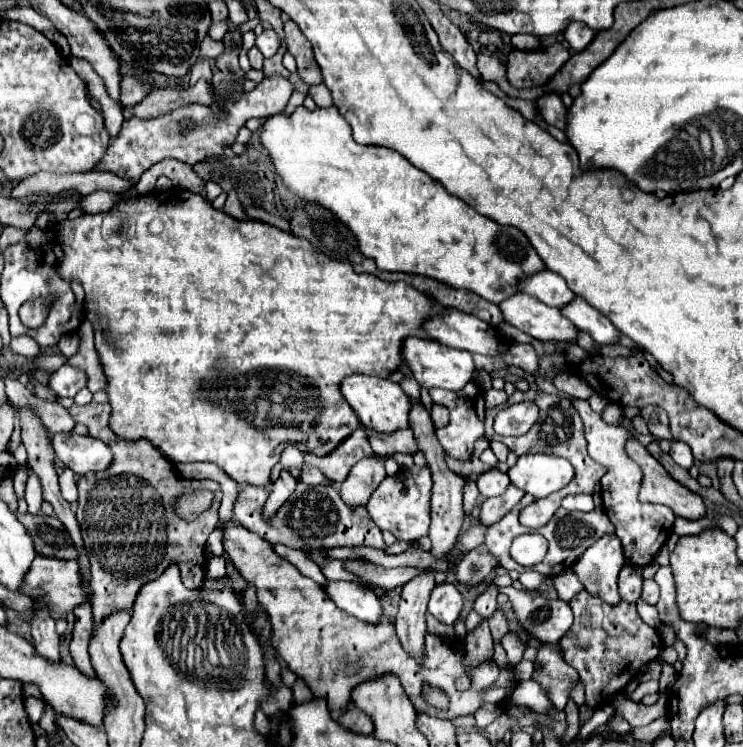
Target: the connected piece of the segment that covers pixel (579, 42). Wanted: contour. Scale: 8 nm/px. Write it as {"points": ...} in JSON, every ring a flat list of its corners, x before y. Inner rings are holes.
{"points":[[579,21,569,23,569,27,565,29,565,39,571,45,571,49,575,51,583,51,593,41,593,37,595,37,595,29]]}

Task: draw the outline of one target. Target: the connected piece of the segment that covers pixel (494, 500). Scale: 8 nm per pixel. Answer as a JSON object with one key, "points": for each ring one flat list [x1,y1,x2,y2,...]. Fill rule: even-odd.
{"points":[[513,485,507,487,507,491,501,497,491,497,485,499,481,505,481,523,485,527,495,525,501,517,505,517,505,513,509,513,509,509,513,509,513,505,517,505,521,501,525,493]]}

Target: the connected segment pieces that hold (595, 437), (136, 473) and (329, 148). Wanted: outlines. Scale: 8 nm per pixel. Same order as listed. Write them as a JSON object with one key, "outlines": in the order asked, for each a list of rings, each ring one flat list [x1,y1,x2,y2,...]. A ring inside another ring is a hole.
{"outlines":[[[571,399,571,405,577,409,577,413,581,415,585,423,585,439,589,443,587,445,589,457,593,457,593,461,597,461,599,465,607,469,607,473,601,477,601,497,603,497,603,507,615,525,615,533,623,543,625,565,645,567,653,561,653,557,659,553,659,549,671,535,675,513,665,505,639,503,637,493,641,485,641,469,623,451,623,443,631,437,631,433,621,425,605,423,603,417,589,407,589,401]],[[91,401,83,407,73,405,69,413,75,423,83,423,89,429,91,437,109,445,115,459,115,469,85,473,77,481,77,521,91,563,91,605,95,623,115,609,129,611,141,585,159,577,171,561,179,565,183,583,189,589,199,589,205,579,205,543,217,525,217,509,223,495,219,485,211,479,183,479,173,463,149,445,149,441,129,441,115,435,109,427,111,407,107,403],[185,489,213,489,215,493,209,511,191,523,173,513,173,503]],[[301,105,295,107,293,113,279,111,267,117,259,141,269,153,271,165,283,179,283,185,301,201,317,203,337,215,339,221,345,223,349,231,357,237,361,253,365,257,375,259,377,267,383,271,425,275,455,289,469,289,491,303,499,303,509,295,517,293,519,279,545,269,543,261,529,245,529,239,519,229,501,227,493,219,479,215,461,199,449,195,439,181,431,179,427,173,411,165,397,151,379,145,355,143,351,137,349,123,339,115,333,105,327,109,307,109,305,105],[499,279,505,283,507,291,499,291,495,287]]]}

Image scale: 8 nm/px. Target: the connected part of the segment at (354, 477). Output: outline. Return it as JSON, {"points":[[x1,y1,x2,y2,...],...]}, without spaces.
{"points":[[365,457,361,459,349,473,349,477,341,483,341,497,347,505,357,507,365,505,377,485,385,479,385,461,387,457]]}

